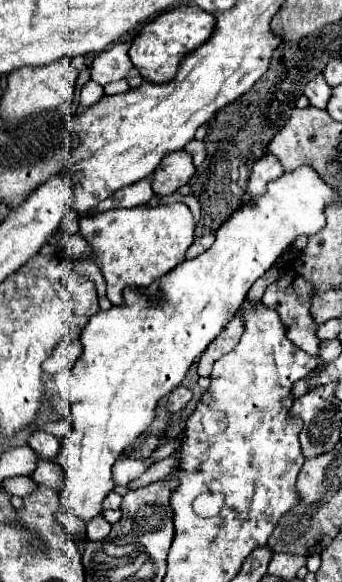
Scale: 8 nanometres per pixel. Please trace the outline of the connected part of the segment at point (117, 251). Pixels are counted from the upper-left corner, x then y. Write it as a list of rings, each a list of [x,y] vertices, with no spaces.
[[[185,202],[169,206],[135,206],[115,208],[79,220],[79,234],[93,248],[93,258],[107,280],[107,298],[121,304],[119,298],[127,286],[151,286],[179,262],[185,260],[187,248],[193,244],[193,216]]]

